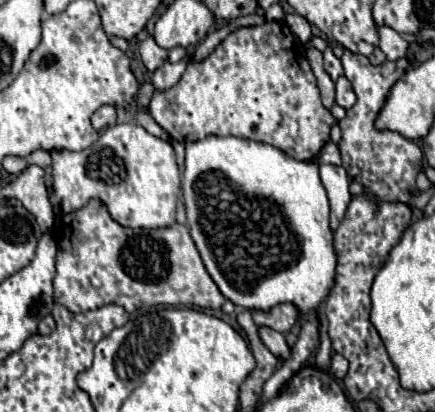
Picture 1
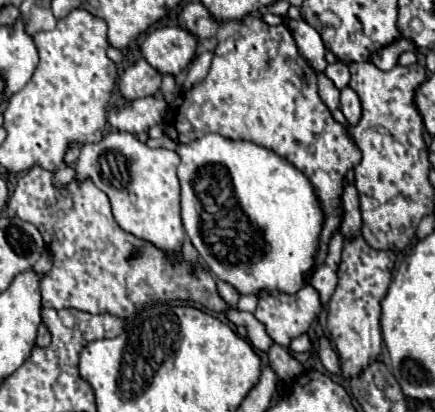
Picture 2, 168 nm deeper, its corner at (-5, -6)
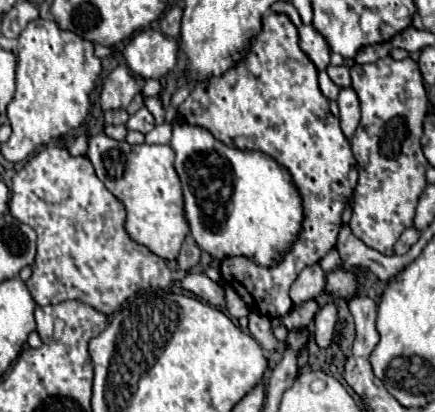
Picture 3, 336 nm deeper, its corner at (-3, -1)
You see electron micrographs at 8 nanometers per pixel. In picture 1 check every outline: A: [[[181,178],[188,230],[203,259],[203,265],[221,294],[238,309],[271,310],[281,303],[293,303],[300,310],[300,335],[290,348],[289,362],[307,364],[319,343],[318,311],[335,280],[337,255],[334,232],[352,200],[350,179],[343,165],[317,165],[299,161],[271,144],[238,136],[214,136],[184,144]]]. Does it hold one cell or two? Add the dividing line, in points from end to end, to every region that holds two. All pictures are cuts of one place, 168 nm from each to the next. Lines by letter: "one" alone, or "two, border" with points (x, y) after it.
A: two, border (318, 165), (320, 181), (328, 200), (328, 224), (333, 232)

